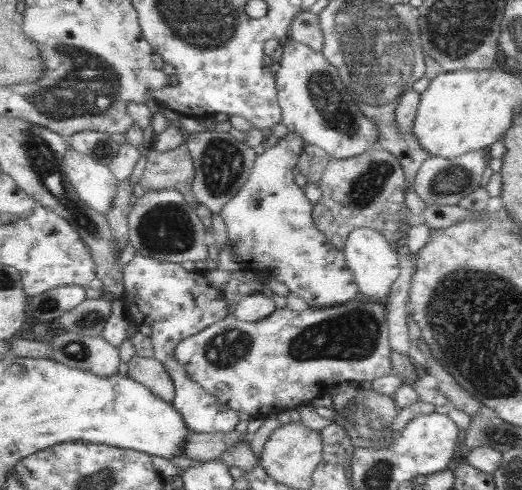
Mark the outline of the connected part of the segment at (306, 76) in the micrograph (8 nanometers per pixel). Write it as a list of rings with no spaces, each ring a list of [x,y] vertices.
[[[288,37],[282,42],[283,54],[281,68],[277,71],[277,86],[279,93],[279,104],[283,109],[283,123],[289,132],[300,134],[306,143],[312,144],[324,149],[332,154],[336,159],[353,158],[362,155],[369,149],[380,147],[379,129],[373,119],[370,119],[354,103],[353,96],[349,92],[349,88],[343,82],[339,69],[326,59],[324,52],[316,51],[313,47],[305,43],[295,41]]]

